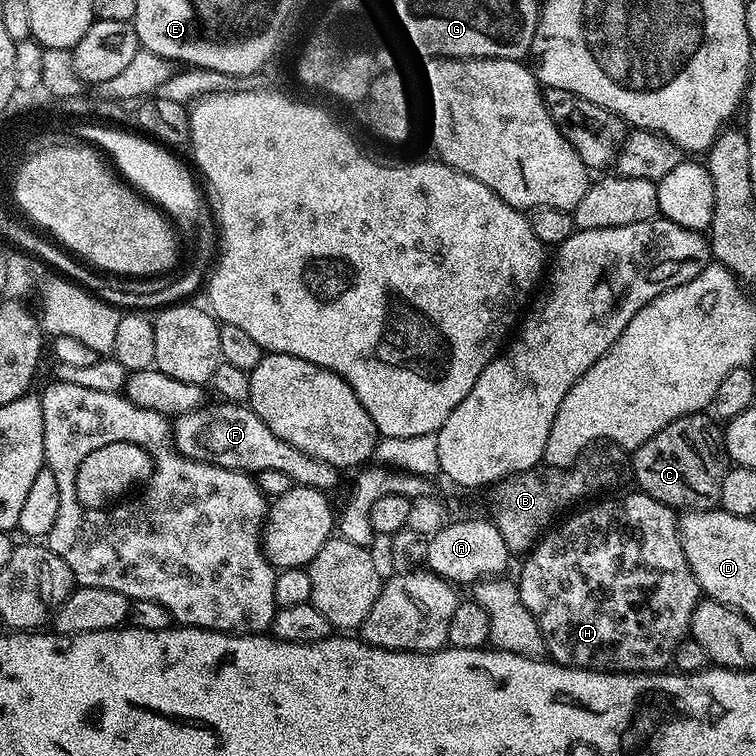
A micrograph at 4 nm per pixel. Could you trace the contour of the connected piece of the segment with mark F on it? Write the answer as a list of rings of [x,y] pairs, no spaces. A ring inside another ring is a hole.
[[[227,402],[216,404],[175,417],[174,443],[182,455],[235,472],[258,474],[262,470],[282,470],[282,474],[290,474],[293,485],[325,494],[339,486],[341,469],[298,450],[298,446],[290,446],[290,442],[282,442],[282,438],[268,429],[251,407]]]

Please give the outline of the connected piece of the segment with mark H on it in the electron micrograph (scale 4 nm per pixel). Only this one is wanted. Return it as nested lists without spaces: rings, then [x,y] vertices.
[[[631,491],[625,496],[618,497],[617,500],[600,500],[597,504],[582,509],[581,512],[573,511],[571,513],[573,516],[569,520],[561,519],[555,527],[545,531],[536,541],[532,551],[523,557],[524,569],[520,572],[520,580],[518,579],[520,597],[526,610],[530,610],[530,614],[534,616],[542,630],[547,655],[555,663],[567,668],[585,668],[591,672],[663,672],[673,663],[676,649],[689,635],[692,627],[692,615],[702,599],[702,593],[690,570],[690,562],[686,562],[677,513],[668,505],[650,498],[645,492]]]

